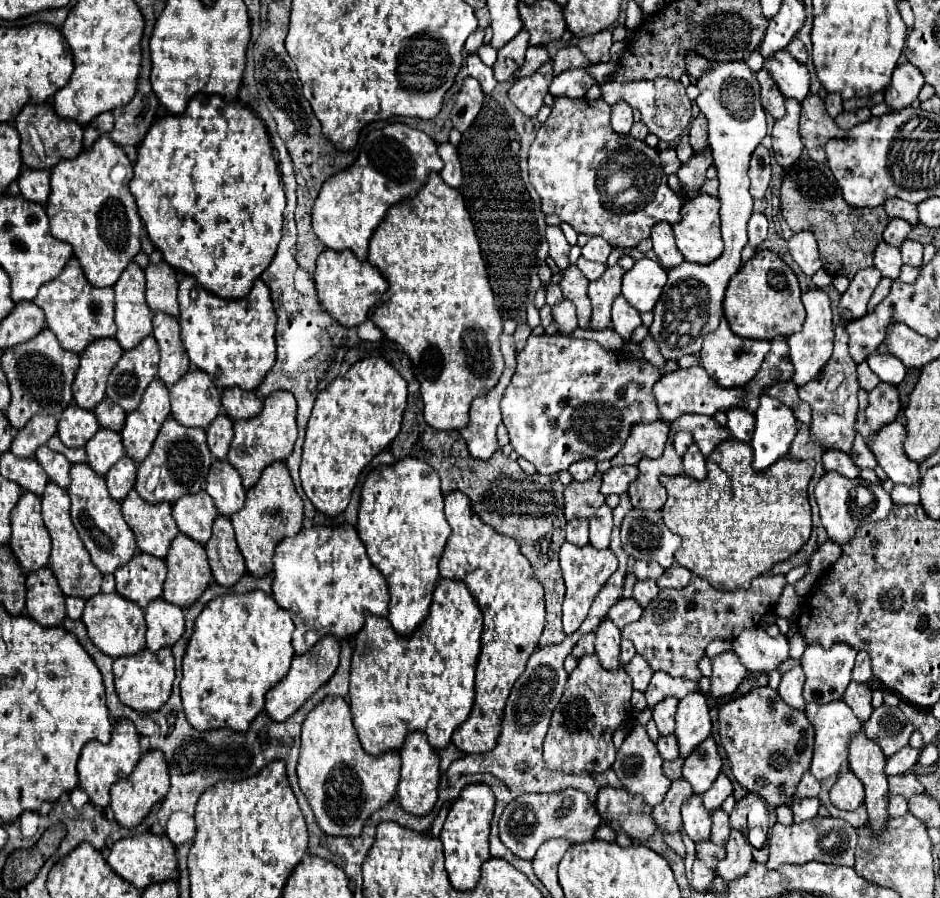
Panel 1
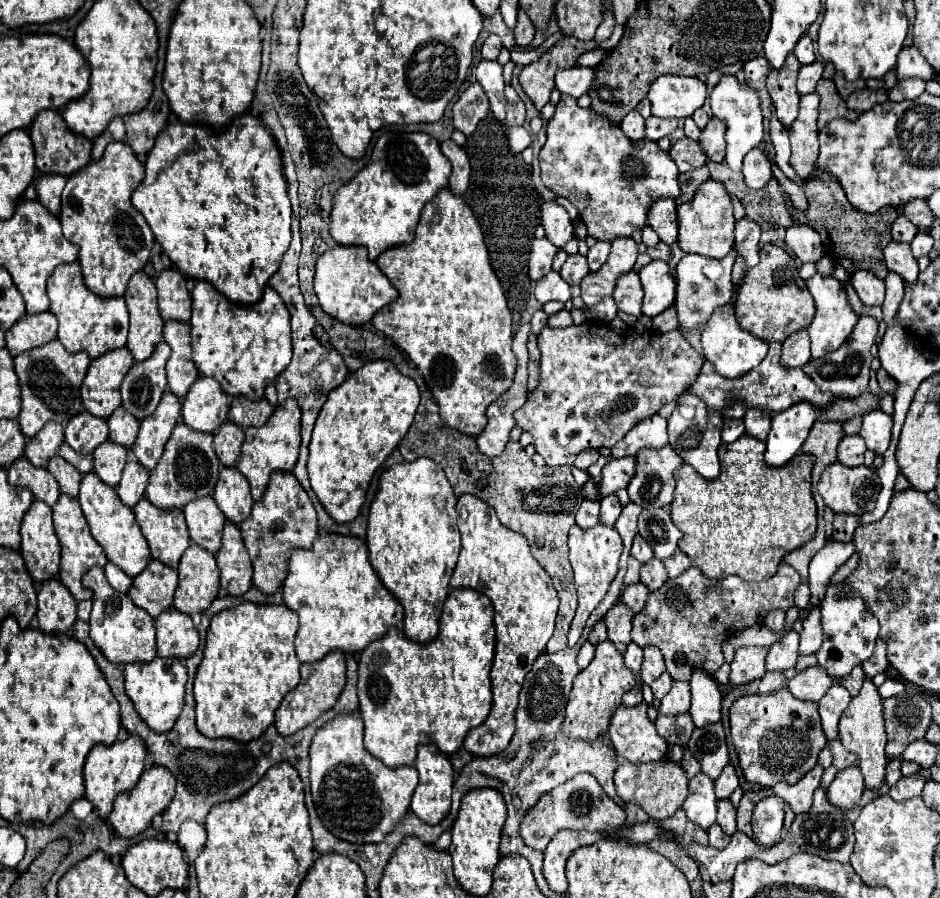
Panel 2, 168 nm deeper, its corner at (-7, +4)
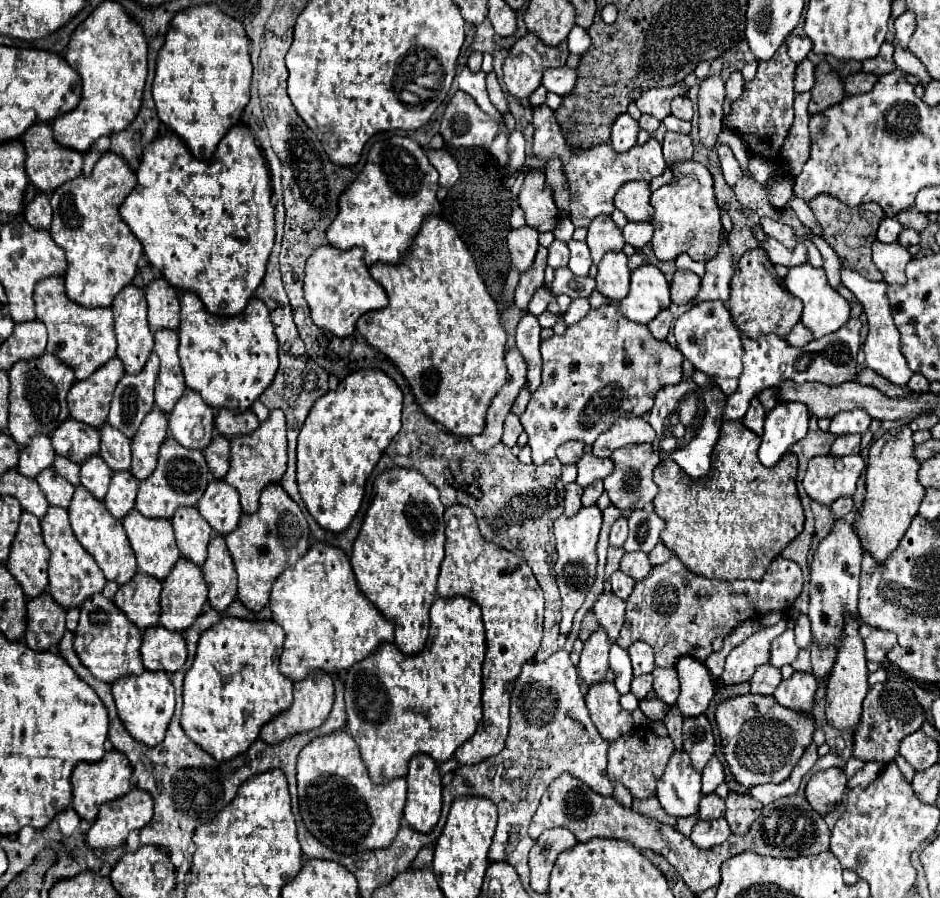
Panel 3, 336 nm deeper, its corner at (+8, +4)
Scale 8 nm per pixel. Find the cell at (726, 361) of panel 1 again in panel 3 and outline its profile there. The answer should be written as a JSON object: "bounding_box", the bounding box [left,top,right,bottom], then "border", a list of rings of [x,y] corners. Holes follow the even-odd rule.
{"bounding_box":[673,301,743,377],"border":[[[701,301],[683,313],[673,327],[677,349],[707,377],[739,377],[743,365],[743,343],[741,333],[731,323],[731,315],[723,301]]]}

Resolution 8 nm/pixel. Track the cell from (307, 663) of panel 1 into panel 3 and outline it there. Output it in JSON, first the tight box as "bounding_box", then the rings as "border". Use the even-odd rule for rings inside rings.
{"bounding_box":[261,671,333,743],"border":[[[315,671],[315,673],[309,673],[305,679],[301,681],[295,681],[295,687],[293,687],[293,703],[289,709],[281,711],[279,715],[273,717],[273,721],[265,723],[265,727],[261,729],[261,739],[265,743],[279,743],[295,733],[303,733],[303,731],[311,731],[311,729],[317,729],[325,717],[329,715],[333,707],[333,681],[331,681],[331,675],[325,673],[325,671]]]}

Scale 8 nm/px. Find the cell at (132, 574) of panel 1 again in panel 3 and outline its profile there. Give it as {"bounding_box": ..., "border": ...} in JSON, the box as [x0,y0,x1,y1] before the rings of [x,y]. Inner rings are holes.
{"bounding_box":[113,573,161,631],"border":[[[135,573],[129,583],[119,587],[113,601],[143,631],[159,623],[159,593],[161,581],[147,573]]]}

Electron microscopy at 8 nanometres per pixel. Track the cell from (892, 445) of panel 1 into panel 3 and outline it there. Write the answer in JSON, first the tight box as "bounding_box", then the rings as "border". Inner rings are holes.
{"bounding_box":[829,409,871,435],"border":[[[853,409],[847,413],[837,413],[837,417],[833,417],[831,421],[829,431],[833,435],[849,435],[849,433],[863,435],[869,429],[869,423],[871,423],[871,417],[865,411]]]}

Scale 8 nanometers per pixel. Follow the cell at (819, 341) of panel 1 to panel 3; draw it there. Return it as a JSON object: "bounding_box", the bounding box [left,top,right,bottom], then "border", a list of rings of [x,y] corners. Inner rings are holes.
{"bounding_box":[785,263,851,339],"border":[[[809,263],[789,267],[789,273],[785,277],[785,285],[795,297],[799,297],[803,301],[803,317],[801,317],[801,321],[813,333],[813,339],[821,339],[825,335],[831,335],[833,331],[841,329],[849,321],[851,305],[827,283],[827,277],[825,277],[823,269],[811,267]]]}

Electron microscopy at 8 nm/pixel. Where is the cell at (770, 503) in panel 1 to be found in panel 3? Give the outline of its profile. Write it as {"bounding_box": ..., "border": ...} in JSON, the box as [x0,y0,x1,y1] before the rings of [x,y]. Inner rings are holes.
{"bounding_box":[653,421,803,581],"border":[[[739,421],[721,425],[719,439],[711,453],[711,471],[705,479],[689,479],[675,461],[661,461],[653,473],[659,493],[653,499],[655,513],[665,521],[661,541],[681,559],[681,563],[705,579],[717,581],[745,581],[759,579],[769,563],[803,531],[803,507],[797,495],[797,457],[785,453],[775,467],[763,467],[757,457],[761,437],[749,433]]]}

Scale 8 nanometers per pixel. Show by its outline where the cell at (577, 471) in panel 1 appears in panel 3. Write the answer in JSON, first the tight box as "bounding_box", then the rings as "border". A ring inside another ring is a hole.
{"bounding_box":[557,441,583,465],"border":[[[567,441],[565,445],[561,445],[561,449],[557,449],[557,459],[563,465],[575,465],[583,455],[583,443],[581,441]]]}

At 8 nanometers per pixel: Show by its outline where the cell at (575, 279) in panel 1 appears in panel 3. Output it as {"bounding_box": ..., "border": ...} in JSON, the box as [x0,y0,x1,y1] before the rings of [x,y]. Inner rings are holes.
{"bounding_box":[549,241,569,269],"border":[[[553,241],[553,245],[549,247],[549,267],[559,269],[559,267],[567,267],[569,263],[569,249],[563,241]]]}

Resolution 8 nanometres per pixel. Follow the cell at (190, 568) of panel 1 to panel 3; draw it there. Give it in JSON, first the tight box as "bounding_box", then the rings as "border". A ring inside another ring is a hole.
{"bounding_box":[159,557,207,631],"border":[[[181,557],[163,579],[159,623],[167,629],[185,631],[201,613],[205,601],[207,583],[201,569],[191,559]]]}

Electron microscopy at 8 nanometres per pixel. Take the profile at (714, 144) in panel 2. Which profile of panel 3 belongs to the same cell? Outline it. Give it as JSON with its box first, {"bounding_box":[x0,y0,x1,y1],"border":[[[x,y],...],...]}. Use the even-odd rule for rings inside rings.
{"bounding_box":[699,75,725,147],"border":[[[709,75],[699,89],[699,137],[705,147],[715,147],[723,129],[725,83],[721,77]]]}

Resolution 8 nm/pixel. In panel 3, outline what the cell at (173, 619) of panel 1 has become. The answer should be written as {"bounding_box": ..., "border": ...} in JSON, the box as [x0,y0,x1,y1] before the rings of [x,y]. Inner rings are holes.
{"bounding_box":[141,625,187,673],"border":[[[155,625],[143,633],[141,655],[145,669],[175,673],[187,659],[187,645],[181,633]]]}

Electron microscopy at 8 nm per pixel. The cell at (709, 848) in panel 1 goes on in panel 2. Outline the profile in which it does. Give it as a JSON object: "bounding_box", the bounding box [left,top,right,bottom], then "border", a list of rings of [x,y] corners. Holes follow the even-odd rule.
{"bounding_box":[708,825,730,849],"border":[[[712,825],[708,829],[708,837],[710,837],[710,845],[716,849],[724,849],[730,843],[730,837],[720,829],[720,825]]]}

